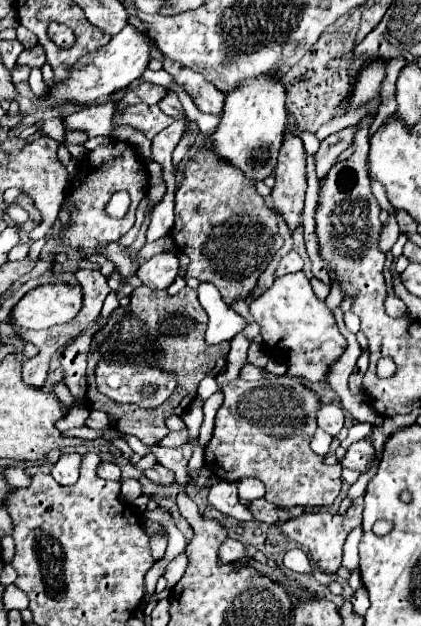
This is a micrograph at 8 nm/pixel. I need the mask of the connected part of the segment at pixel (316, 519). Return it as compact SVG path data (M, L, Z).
M359 496L357 500L353 500L351 506L345 513L345 516L339 516L339 514L329 514L329 512L303 512L299 518L293 518L293 520L287 520L279 526L279 532L291 540L291 542L297 542L301 544L307 552L311 552L311 560L317 562L317 566L327 572L327 574L333 574L337 572L337 568L341 566L341 552L343 552L343 542L345 542L345 536L353 530L353 528L361 524L361 512L363 512L363 496Z

